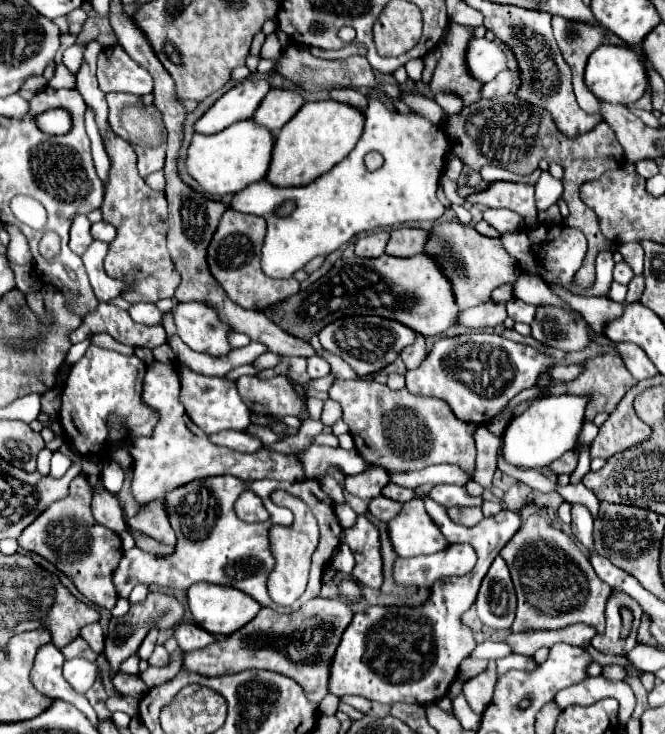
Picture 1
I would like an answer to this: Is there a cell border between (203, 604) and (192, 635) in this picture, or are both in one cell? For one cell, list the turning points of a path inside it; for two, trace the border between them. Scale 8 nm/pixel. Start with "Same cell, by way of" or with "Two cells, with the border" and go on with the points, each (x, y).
Two cells, with the border (194, 623), (197, 626), (200, 626), (203, 630), (206, 630), (207, 632), (210, 632), (211, 634), (214, 634), (216, 637), (219, 638)

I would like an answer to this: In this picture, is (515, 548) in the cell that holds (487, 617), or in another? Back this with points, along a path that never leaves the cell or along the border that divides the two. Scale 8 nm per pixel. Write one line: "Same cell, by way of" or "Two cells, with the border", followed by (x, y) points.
Two cells, with the border (500, 555), (505, 559), (505, 562), (509, 567), (510, 575), (516, 592), (516, 618), (514, 619), (511, 629)

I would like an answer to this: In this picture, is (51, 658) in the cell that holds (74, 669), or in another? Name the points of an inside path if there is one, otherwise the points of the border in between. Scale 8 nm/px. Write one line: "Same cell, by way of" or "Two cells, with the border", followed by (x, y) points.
Two cells, with the border (64, 661), (62, 673), (65, 677), (65, 680), (67, 680), (67, 682), (73, 687), (73, 690), (75, 690), (75, 692), (85, 695)

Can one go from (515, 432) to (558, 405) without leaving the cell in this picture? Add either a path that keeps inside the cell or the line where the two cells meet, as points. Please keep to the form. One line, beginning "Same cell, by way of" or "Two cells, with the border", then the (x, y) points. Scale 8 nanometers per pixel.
Same cell, by way of (543, 431)

